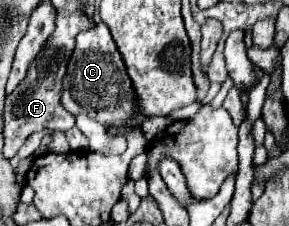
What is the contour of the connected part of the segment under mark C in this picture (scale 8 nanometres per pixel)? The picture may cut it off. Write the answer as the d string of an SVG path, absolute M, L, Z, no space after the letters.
M96 24L96 28L78 34L76 50L72 54L72 62L68 66L68 74L64 76L62 90L62 106L70 114L86 114L88 118L108 126L118 120L126 120L136 110L136 96L132 94L132 84L124 68L124 60L110 36L106 24Z

